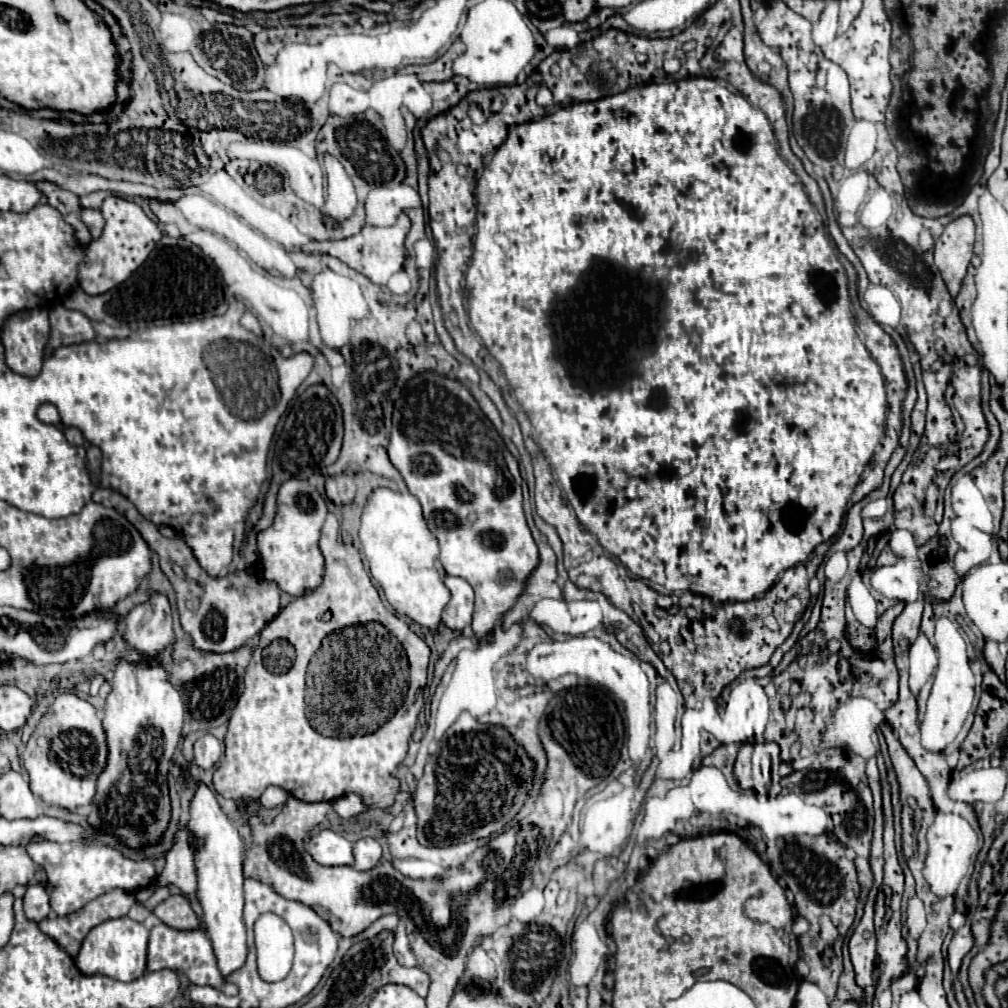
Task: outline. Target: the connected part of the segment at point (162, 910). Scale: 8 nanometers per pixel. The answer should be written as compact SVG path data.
M172 895L166 901L162 901L156 909L154 915L162 919L166 925L174 929L196 929L200 927L200 921L196 919L194 913L188 913L188 899Z

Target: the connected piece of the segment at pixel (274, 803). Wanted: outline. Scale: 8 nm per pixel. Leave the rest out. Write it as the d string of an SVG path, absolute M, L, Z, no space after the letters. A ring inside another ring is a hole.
M268 787L260 797L260 805L262 807L278 807L278 805L284 805L288 799L290 799L290 795L284 789Z

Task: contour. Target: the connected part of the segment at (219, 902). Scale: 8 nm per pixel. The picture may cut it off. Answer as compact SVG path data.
M196 783L196 793L190 801L190 817L186 823L194 845L194 869L198 875L196 899L202 907L202 925L212 941L222 975L230 975L246 961L246 927L242 923L244 909L244 875L242 851L244 843L232 821L220 809L216 793L204 783Z

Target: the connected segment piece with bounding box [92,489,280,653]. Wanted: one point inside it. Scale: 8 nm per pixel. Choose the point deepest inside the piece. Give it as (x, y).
(229, 611)

